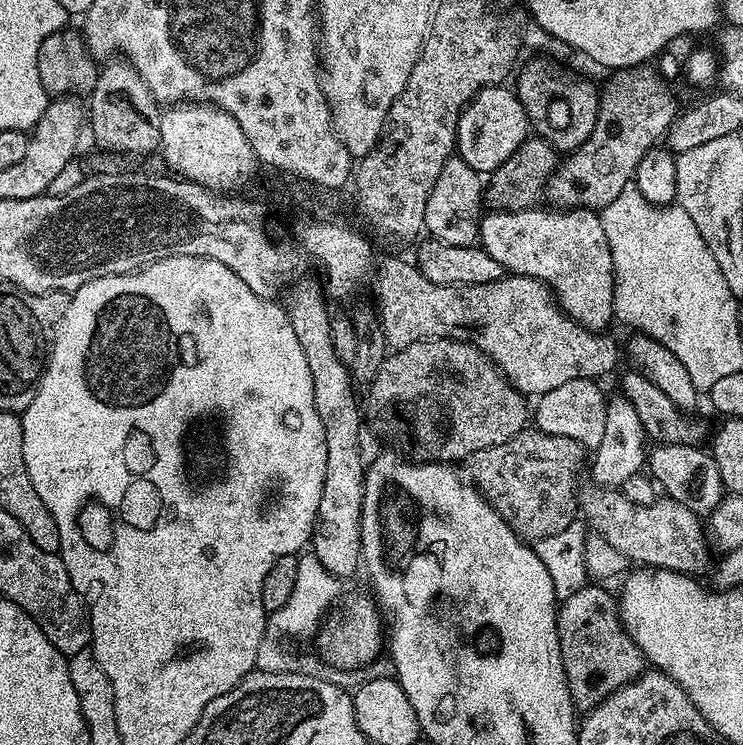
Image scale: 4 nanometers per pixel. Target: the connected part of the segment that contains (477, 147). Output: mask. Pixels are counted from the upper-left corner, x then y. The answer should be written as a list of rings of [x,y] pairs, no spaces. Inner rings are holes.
[[[508,86],[484,88],[465,106],[456,127],[455,151],[474,171],[491,174],[530,135],[528,115],[515,91]]]

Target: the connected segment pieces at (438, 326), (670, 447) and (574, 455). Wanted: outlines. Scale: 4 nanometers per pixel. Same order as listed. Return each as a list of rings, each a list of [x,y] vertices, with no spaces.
[[[388,260],[372,276],[372,292],[376,295],[375,315],[380,318],[380,325],[389,349],[405,348],[419,340],[437,338],[460,338],[464,332],[476,332],[480,328],[478,347],[486,353],[503,372],[504,377],[513,386],[532,398],[539,398],[550,390],[562,386],[571,380],[596,380],[607,372],[612,372],[622,360],[622,348],[608,337],[608,334],[591,332],[560,309],[560,305],[551,288],[541,280],[529,276],[506,274],[498,282],[471,284],[470,286],[438,286],[420,273],[415,263],[407,264],[404,260]]]
[[[681,442],[678,444],[656,444],[647,453],[646,468],[659,491],[665,497],[695,512],[704,518],[713,512],[724,499],[726,489],[722,482],[722,474],[718,474],[718,466],[714,462],[711,451],[695,448],[695,443]]]
[[[528,426],[502,446],[490,446],[474,453],[470,457],[470,480],[521,540],[537,542],[565,530],[578,518],[576,479],[584,456],[586,449],[576,440],[547,436]]]

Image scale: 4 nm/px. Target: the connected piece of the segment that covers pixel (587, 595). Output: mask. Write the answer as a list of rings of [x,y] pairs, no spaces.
[[[589,583],[570,597],[561,599],[556,613],[556,625],[558,626],[558,642],[562,650],[562,666],[566,674],[568,689],[572,695],[572,702],[581,713],[587,714],[597,708],[610,694],[614,694],[622,686],[626,686],[631,680],[636,680],[646,670],[646,661],[642,650],[630,638],[630,634],[624,629],[620,621],[620,609],[615,595],[607,592],[607,587],[599,583]]]

